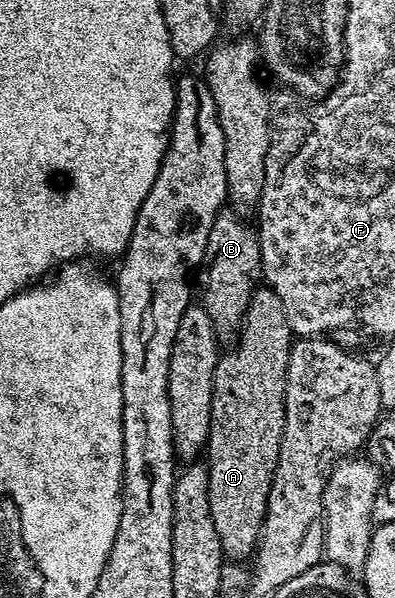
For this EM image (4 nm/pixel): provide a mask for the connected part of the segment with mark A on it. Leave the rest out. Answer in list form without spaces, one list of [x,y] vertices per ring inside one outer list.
[[[257,288],[253,291],[253,296],[249,304],[249,310],[245,314],[245,322],[241,326],[241,333],[232,347],[230,354],[222,353],[217,360],[217,367],[213,373],[213,399],[211,400],[211,424],[209,439],[207,443],[207,467],[209,472],[209,498],[211,517],[215,522],[215,529],[222,542],[222,552],[229,560],[245,560],[256,551],[257,540],[261,537],[261,525],[267,512],[267,500],[271,492],[271,484],[275,476],[275,468],[279,464],[279,444],[283,440],[283,424],[285,423],[285,385],[287,384],[287,364],[289,363],[289,353],[293,347],[295,335],[289,328],[289,321],[285,315],[283,304],[279,296],[268,288]]]

